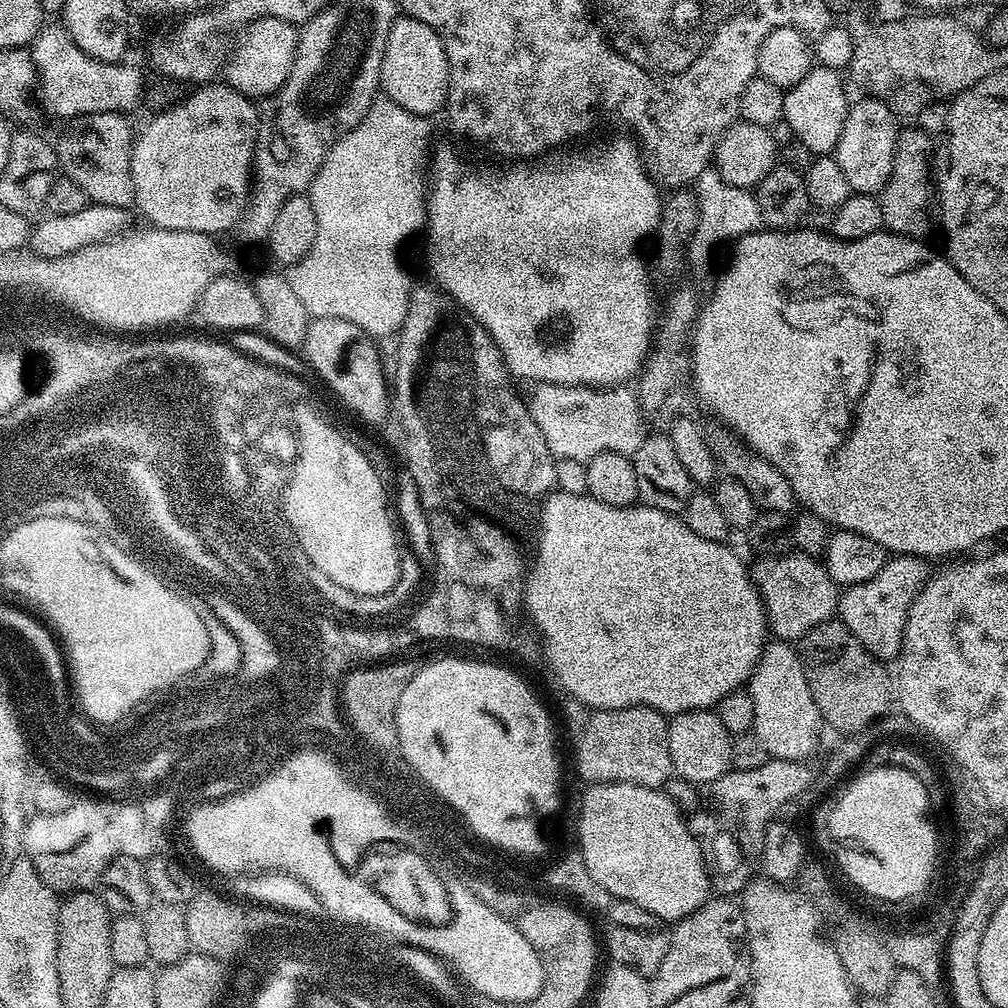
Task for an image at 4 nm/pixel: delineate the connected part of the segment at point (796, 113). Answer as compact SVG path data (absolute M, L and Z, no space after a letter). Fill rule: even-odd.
M813 66L797 85L785 91L783 120L790 122L790 130L794 130L798 144L809 148L812 154L835 153L850 107L850 99L844 93L844 78L829 68Z

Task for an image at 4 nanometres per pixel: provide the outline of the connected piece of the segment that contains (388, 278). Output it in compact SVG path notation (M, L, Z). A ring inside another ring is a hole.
M377 98L366 118L358 122L326 154L318 174L306 195L318 218L318 234L314 246L297 264L287 269L286 275L296 297L306 306L312 318L346 318L354 322L367 336L395 337L404 325L408 297L414 280L408 277L400 261L400 247L426 224L426 164L429 159L432 128L429 117L415 116L402 110L398 102Z

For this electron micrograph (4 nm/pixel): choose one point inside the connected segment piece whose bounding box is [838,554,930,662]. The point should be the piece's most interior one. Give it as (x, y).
(875, 611)

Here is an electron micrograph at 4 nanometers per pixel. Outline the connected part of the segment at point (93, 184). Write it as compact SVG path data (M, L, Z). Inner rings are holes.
M107 112L106 114L90 114L89 116L77 116L67 125L68 128L60 136L60 141L55 141L56 162L59 171L68 176L82 190L86 190L89 201L102 206L118 206L131 209L136 195L134 194L134 178L132 177L132 142L134 128L128 125L129 117L122 112Z

